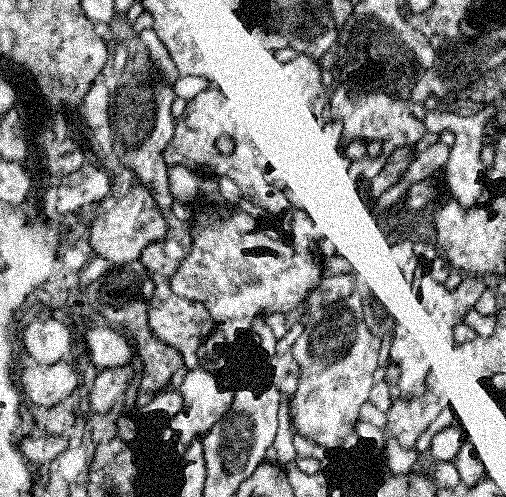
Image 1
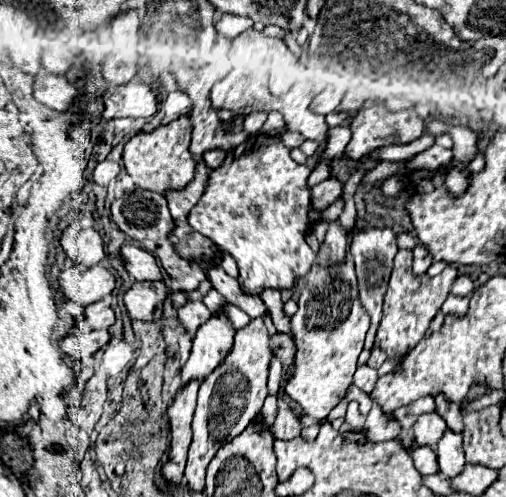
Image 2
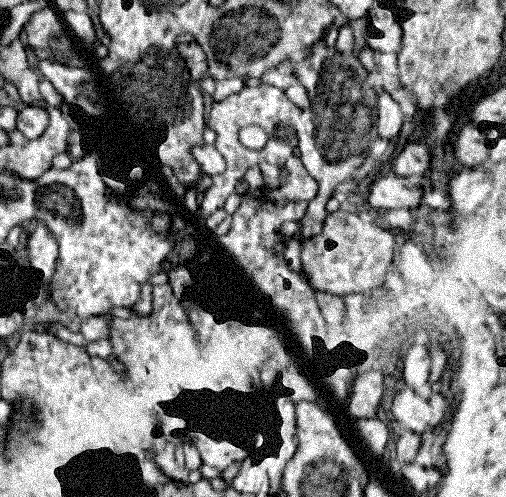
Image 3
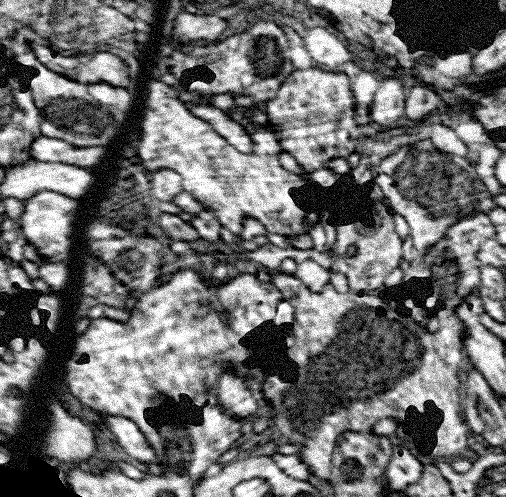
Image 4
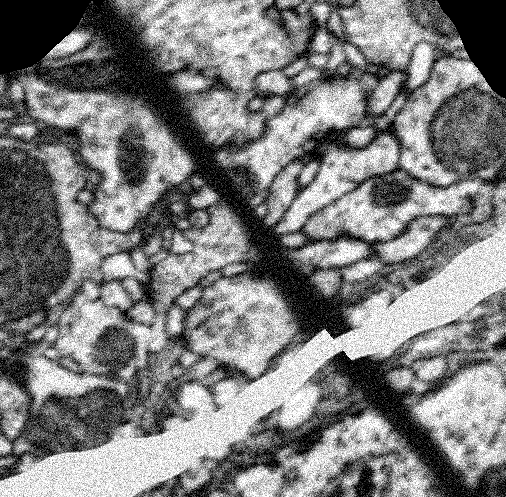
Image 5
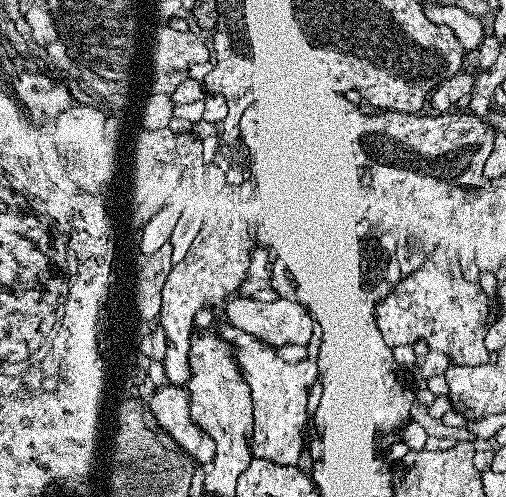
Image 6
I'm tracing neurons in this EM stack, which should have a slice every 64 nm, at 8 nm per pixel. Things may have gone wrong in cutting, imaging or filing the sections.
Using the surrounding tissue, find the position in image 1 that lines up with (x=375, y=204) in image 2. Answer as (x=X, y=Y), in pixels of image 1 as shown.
(x=398, y=220)

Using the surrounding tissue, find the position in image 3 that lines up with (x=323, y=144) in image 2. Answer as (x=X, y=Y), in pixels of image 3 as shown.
(x=208, y=207)

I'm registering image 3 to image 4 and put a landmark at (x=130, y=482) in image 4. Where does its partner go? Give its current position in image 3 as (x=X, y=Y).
(x=1, y=229)

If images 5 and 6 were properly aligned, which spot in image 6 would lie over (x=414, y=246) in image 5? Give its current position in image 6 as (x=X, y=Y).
(x=174, y=437)

